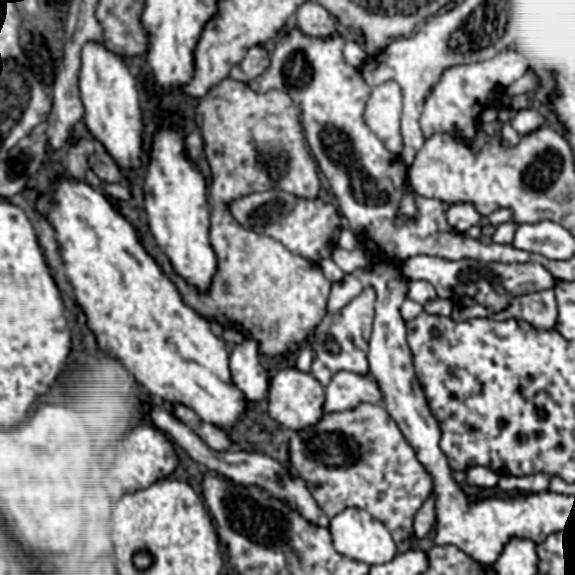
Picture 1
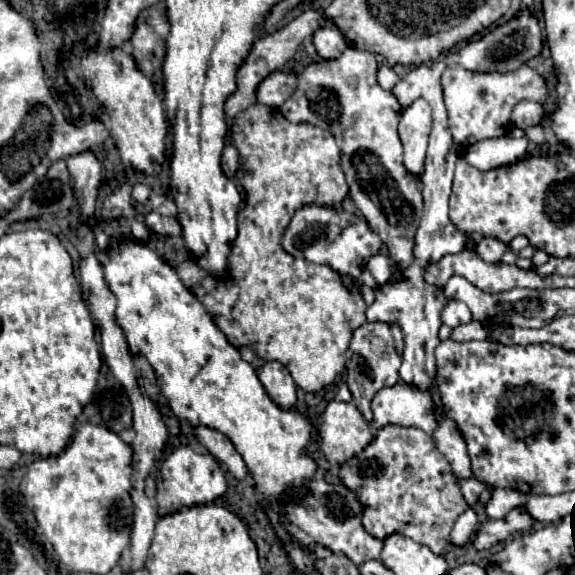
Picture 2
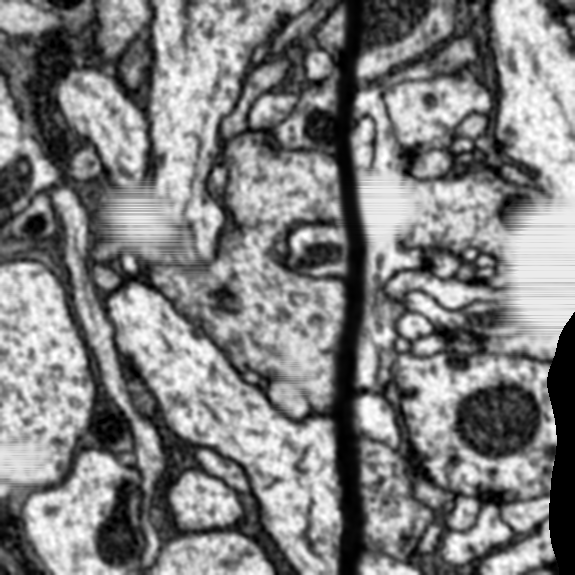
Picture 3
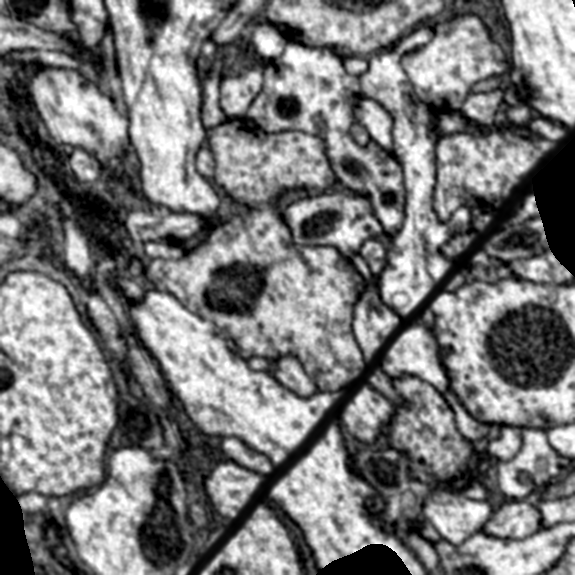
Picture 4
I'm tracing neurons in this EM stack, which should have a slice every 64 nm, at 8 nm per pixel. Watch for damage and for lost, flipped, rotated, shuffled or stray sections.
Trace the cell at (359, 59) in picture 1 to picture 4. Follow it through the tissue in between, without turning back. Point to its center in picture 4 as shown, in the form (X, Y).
(354, 65)

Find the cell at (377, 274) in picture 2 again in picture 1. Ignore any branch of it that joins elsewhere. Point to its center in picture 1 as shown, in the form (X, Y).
(347, 239)

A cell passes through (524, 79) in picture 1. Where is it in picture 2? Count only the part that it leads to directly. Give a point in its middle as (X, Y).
(524, 115)

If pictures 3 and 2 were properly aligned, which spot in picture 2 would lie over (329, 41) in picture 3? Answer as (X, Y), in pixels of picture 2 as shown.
(335, 22)

